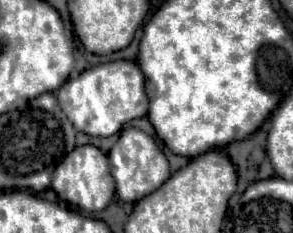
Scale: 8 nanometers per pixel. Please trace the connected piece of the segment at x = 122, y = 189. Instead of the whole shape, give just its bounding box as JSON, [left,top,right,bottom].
[109,128,171,202]

